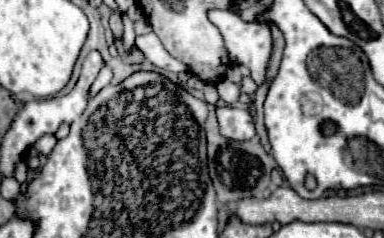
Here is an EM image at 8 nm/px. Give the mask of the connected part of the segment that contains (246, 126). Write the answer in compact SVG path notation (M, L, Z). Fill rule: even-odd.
M216 108L216 116L220 132L228 140L250 140L256 134L252 114L246 108Z

